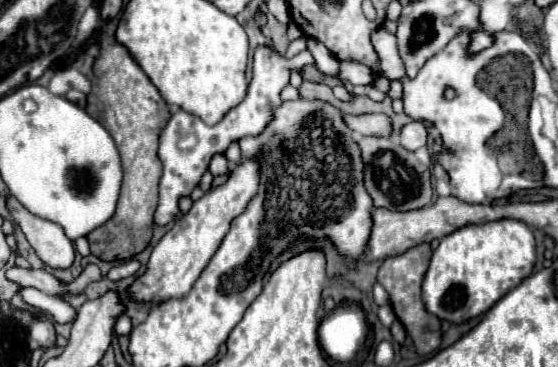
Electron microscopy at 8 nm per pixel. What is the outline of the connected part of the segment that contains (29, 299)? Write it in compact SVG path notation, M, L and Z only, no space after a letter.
M33 287L21 289L21 297L25 303L33 305L35 309L51 315L57 323L73 323L77 319L77 311L67 301L63 301L59 297L51 297L51 295L37 291Z

